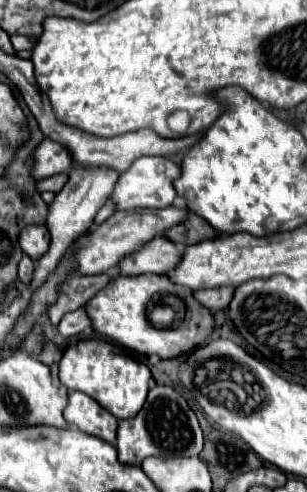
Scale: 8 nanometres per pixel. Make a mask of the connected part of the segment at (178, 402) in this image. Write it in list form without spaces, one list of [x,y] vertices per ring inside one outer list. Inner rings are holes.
[[[152,386],[142,410],[128,420],[120,420],[118,438],[116,438],[118,460],[130,466],[140,466],[140,462],[148,456],[198,456],[204,446],[202,430],[196,414],[188,406],[188,402],[172,388],[172,386]]]

